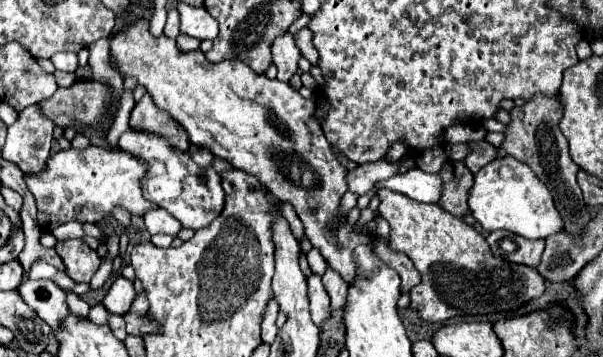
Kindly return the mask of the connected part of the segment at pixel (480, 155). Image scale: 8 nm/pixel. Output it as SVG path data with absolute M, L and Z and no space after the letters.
M480 141L480 143L470 143L472 151L470 155L464 159L464 165L468 167L468 171L474 175L478 169L482 169L488 161L494 161L496 157L496 147L492 147L488 141Z

